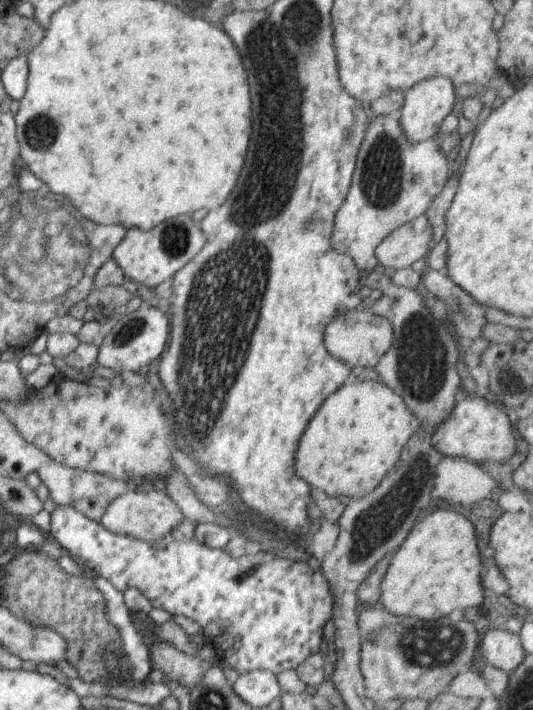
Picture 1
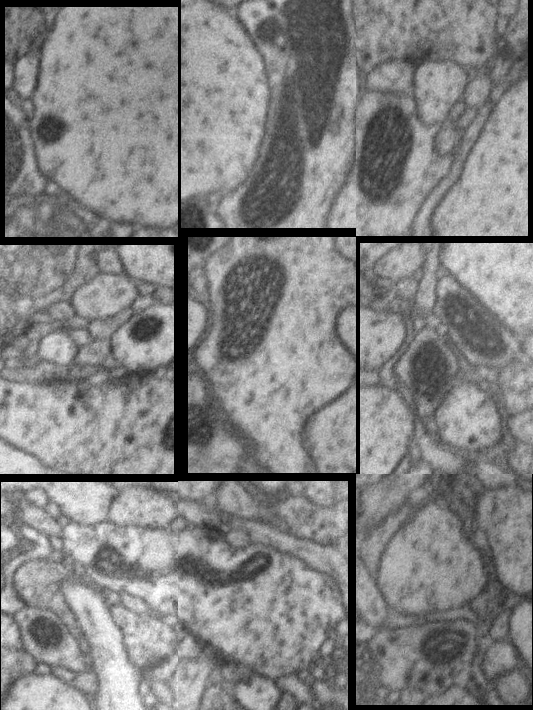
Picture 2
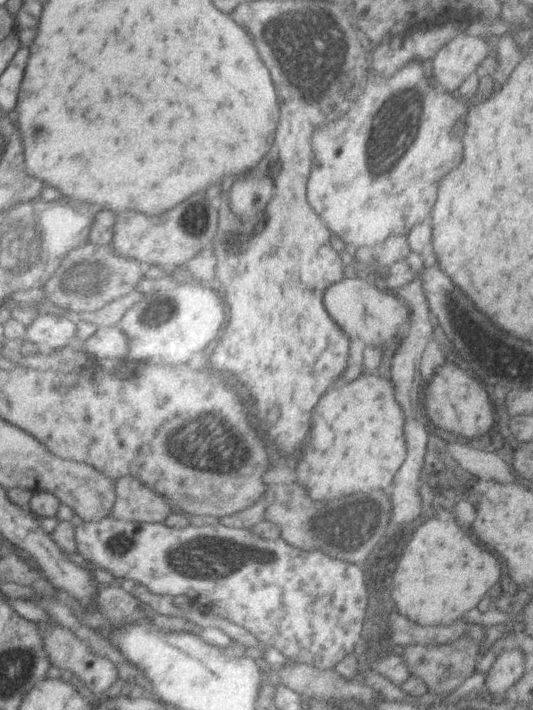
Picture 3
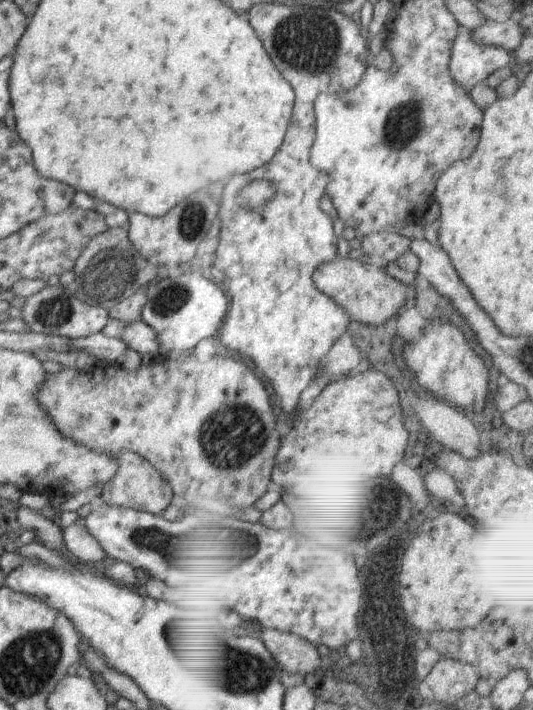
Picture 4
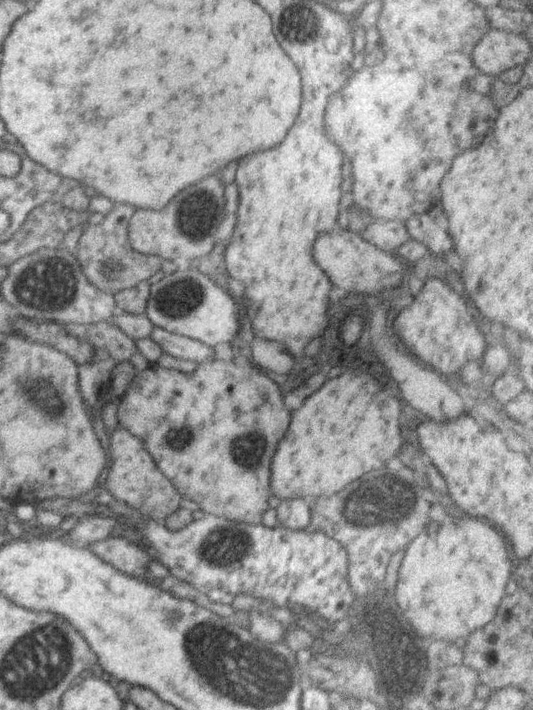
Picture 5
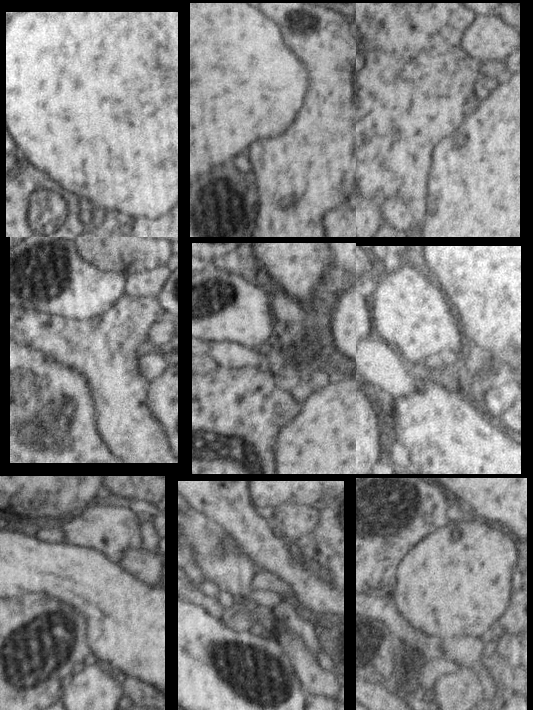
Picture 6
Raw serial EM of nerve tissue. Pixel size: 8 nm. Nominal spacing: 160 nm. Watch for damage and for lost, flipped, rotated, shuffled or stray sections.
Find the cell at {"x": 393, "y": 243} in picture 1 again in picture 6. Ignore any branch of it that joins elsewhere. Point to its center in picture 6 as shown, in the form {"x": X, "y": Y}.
{"x": 363, "y": 217}

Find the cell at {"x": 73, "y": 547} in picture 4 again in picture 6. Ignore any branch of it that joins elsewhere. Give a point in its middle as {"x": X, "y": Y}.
{"x": 147, "y": 566}

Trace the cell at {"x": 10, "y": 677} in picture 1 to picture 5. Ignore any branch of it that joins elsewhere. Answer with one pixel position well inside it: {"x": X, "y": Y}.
{"x": 94, "y": 704}

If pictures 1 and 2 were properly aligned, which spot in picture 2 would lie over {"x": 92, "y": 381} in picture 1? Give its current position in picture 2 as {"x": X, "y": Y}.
{"x": 88, "y": 389}

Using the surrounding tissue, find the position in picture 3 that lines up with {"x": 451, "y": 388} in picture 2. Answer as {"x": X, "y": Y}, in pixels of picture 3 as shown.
{"x": 448, "y": 393}

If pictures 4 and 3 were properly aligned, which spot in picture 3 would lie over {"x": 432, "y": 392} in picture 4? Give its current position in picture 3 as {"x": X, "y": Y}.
{"x": 434, "y": 399}

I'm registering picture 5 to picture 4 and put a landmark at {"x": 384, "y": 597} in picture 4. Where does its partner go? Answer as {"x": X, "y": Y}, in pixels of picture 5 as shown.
{"x": 381, "y": 598}

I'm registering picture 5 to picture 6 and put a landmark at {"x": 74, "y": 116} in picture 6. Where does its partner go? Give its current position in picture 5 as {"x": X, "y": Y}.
{"x": 72, "y": 109}

